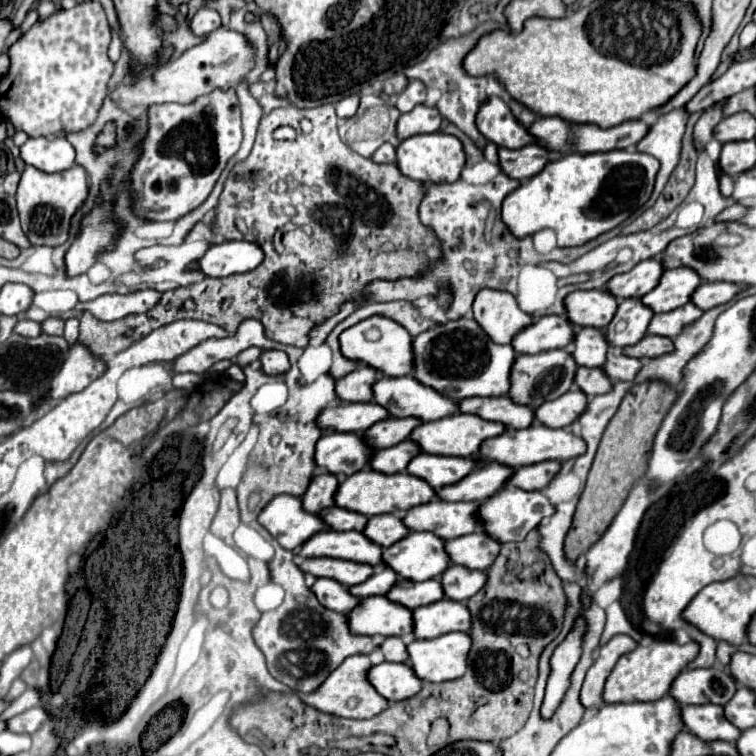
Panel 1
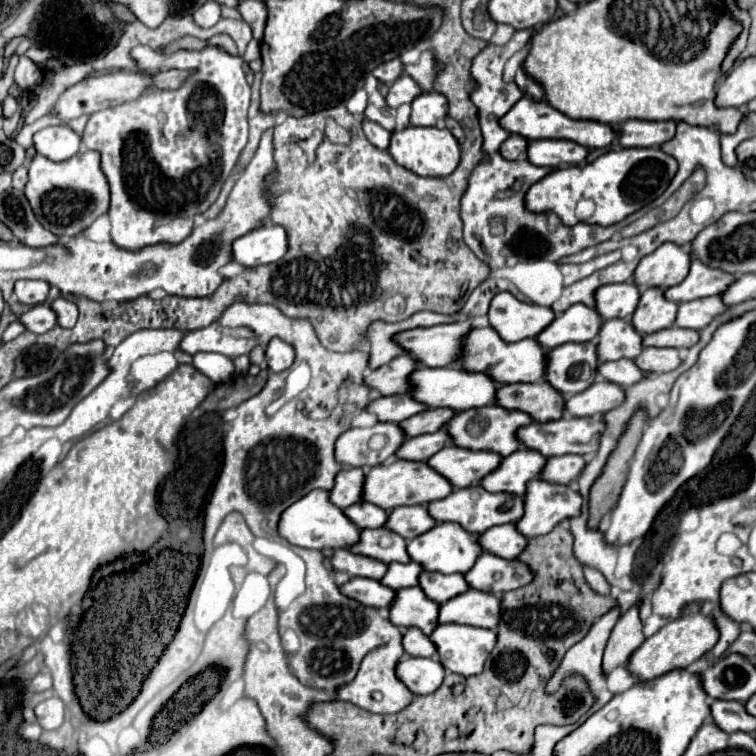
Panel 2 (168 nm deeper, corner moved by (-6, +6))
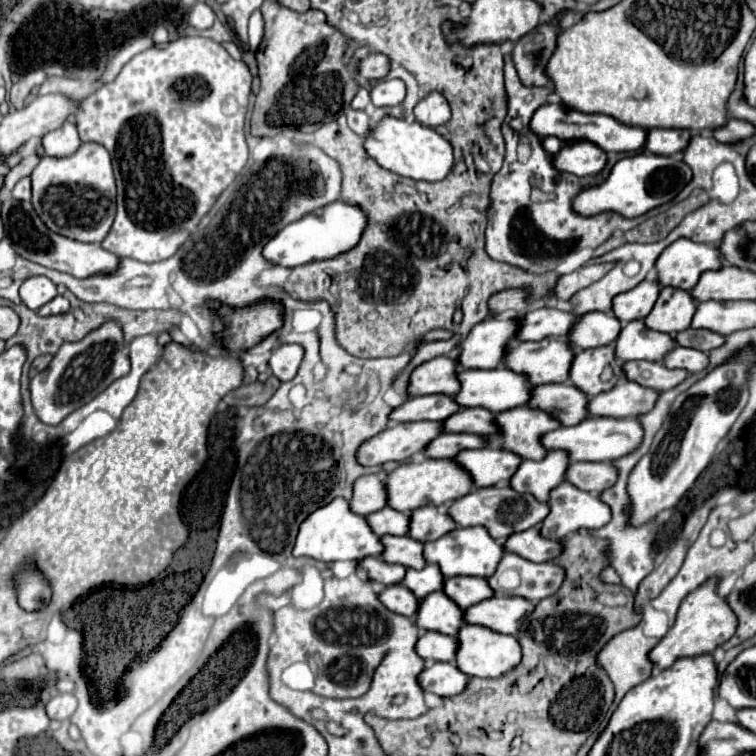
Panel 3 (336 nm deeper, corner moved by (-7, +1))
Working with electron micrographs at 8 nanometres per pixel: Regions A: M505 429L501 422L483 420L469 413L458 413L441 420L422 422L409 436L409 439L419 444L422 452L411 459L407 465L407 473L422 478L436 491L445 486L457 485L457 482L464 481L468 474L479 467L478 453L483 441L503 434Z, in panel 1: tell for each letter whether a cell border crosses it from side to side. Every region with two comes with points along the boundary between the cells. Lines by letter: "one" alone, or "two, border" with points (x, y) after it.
A: two, border (422, 452), (426, 451), (445, 456), (475, 456), (477, 458)

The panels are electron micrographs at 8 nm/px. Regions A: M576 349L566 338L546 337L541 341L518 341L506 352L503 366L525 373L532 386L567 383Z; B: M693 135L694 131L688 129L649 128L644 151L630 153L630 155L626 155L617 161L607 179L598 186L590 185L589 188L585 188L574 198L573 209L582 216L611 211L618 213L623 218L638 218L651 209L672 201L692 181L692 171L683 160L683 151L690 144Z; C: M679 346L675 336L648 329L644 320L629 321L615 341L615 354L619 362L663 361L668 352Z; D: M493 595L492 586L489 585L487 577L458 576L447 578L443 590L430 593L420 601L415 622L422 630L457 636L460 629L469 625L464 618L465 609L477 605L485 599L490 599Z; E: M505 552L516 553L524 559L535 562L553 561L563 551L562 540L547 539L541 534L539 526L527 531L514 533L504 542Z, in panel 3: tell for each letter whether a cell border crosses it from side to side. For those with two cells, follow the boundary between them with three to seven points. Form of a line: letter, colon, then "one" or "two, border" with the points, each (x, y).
A: one
B: two, border (644, 151), (658, 154), (682, 152)
C: one
D: two, border (442, 590), (453, 600), (464, 610)
E: one

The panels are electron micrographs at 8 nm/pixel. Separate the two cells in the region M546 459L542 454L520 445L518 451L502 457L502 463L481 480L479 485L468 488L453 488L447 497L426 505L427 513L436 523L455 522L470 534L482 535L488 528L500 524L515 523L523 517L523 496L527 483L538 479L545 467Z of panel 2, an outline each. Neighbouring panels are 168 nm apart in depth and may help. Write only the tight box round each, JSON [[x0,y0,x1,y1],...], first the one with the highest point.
[[479,445,545,496],[426,485,524,535]]

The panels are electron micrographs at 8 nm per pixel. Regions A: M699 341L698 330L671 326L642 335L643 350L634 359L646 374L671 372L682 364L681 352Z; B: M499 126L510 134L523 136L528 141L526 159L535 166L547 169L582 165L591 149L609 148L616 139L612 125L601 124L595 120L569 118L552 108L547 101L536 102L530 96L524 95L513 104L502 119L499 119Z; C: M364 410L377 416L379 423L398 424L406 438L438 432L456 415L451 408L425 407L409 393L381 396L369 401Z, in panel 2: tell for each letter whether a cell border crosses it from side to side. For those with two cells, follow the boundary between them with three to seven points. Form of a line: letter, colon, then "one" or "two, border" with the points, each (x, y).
A: two, border (643, 347), (674, 347), (680, 350)
B: two, border (528, 141), (530, 139), (544, 138), (570, 139), (590, 149)
C: two, border (426, 408), (411, 415), (397, 423)

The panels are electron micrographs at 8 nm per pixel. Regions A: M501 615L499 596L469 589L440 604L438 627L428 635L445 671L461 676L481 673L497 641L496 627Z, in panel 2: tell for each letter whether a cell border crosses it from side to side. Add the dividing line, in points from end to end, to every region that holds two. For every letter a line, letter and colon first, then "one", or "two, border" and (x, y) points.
A: two, border (438, 624), (452, 622), (495, 629)

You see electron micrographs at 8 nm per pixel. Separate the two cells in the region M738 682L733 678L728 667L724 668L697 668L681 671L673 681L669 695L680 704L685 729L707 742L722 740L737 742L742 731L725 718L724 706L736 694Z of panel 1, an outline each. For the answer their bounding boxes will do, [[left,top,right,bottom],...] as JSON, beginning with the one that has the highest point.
[[669,667,738,707],[681,704,742,742]]

